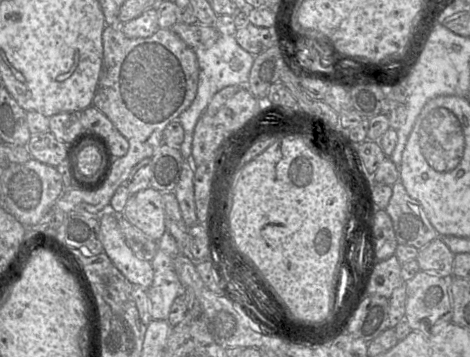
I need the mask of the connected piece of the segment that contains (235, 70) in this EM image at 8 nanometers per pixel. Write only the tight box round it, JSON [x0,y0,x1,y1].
[177,34,255,159]

